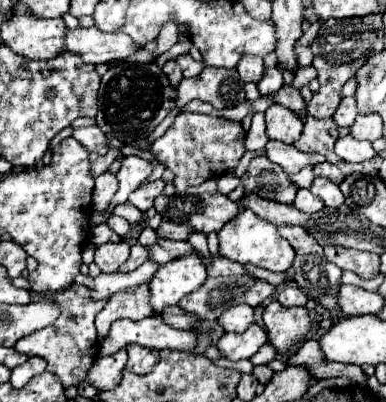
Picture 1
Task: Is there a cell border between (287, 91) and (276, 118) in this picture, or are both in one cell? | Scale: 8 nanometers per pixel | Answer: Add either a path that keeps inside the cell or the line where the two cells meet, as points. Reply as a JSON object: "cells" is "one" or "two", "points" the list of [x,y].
{"cells":"two","points":[[276,103],[291,109],[291,111],[294,111],[295,113],[302,115]]}

